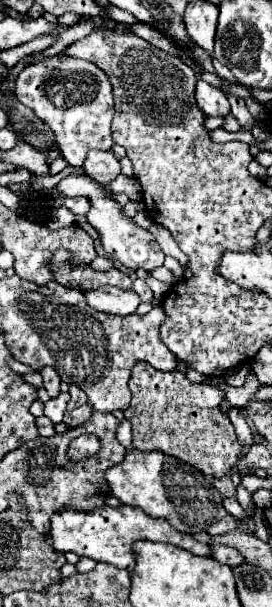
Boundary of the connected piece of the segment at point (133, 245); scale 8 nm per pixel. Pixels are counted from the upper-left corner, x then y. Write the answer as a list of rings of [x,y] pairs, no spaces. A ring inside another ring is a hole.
[[[81,175],[81,177],[65,177],[55,189],[59,189],[59,193],[63,197],[77,197],[77,195],[83,195],[83,197],[89,197],[91,199],[91,211],[87,213],[87,221],[97,229],[101,231],[101,243],[105,247],[105,251],[111,255],[111,259],[119,261],[123,267],[127,269],[145,269],[145,271],[153,271],[155,267],[163,265],[163,253],[157,245],[157,241],[153,239],[153,235],[147,231],[147,229],[141,229],[133,223],[133,219],[127,219],[123,213],[121,213],[121,205],[115,203],[113,197],[105,197],[103,195],[103,187],[99,183],[93,183],[87,175]]]

